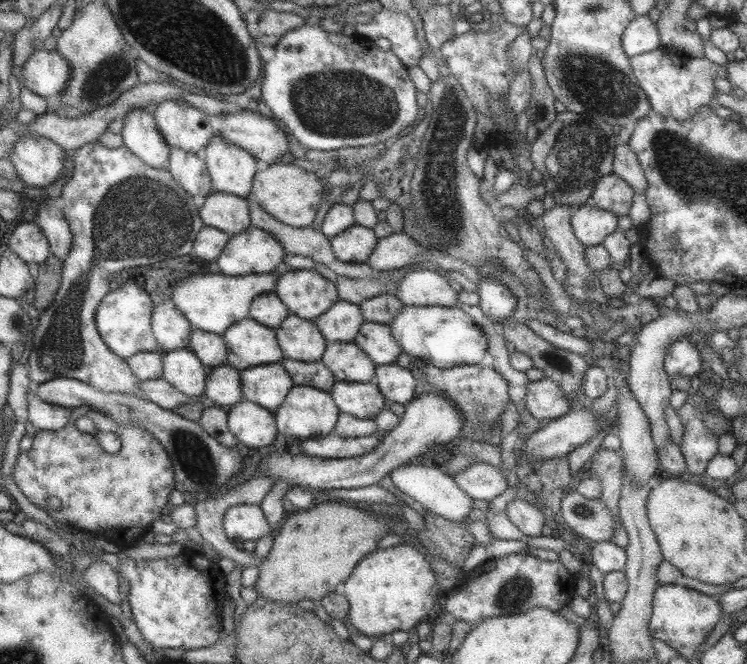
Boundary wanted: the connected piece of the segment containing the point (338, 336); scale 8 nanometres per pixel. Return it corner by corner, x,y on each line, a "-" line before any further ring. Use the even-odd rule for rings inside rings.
343,300
335,302
323,314
313,320
323,338
333,342
351,342
364,321
358,304

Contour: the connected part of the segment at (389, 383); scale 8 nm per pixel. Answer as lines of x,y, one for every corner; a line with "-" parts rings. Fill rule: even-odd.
393,364
376,365
373,382
385,401
405,406
415,394
415,379
411,371

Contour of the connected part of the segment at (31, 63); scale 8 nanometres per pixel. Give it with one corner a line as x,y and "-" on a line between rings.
36,50
18,68
20,87
44,99
56,96
69,80
69,69
67,61
56,50

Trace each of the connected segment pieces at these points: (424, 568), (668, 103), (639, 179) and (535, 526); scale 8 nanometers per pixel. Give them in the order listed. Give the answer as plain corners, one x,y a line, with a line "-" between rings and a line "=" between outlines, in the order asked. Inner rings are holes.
414,543
395,544
375,549
357,562
351,574
343,581
343,592
349,605
345,622
350,629
373,639
389,637
395,631
407,633
421,621
431,619
437,613
436,599
442,593
443,585
418,548
=
663,48
628,57
634,77
650,104
650,112
670,116
675,120
691,118
701,106
712,107
714,80
725,74
724,66
710,62
704,56
695,58
676,56
=
620,141
615,144
612,154
612,173
623,180
634,194
645,194
647,180
641,171
636,155
628,148
627,144
=
520,496
509,501
504,512
507,518
526,536
542,534
543,522
545,522
543,514
541,514
539,508

